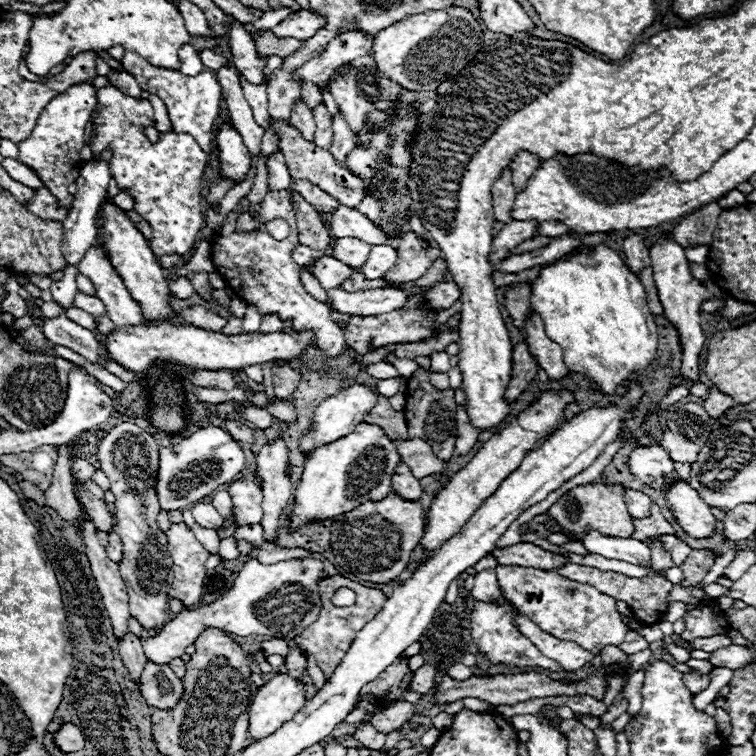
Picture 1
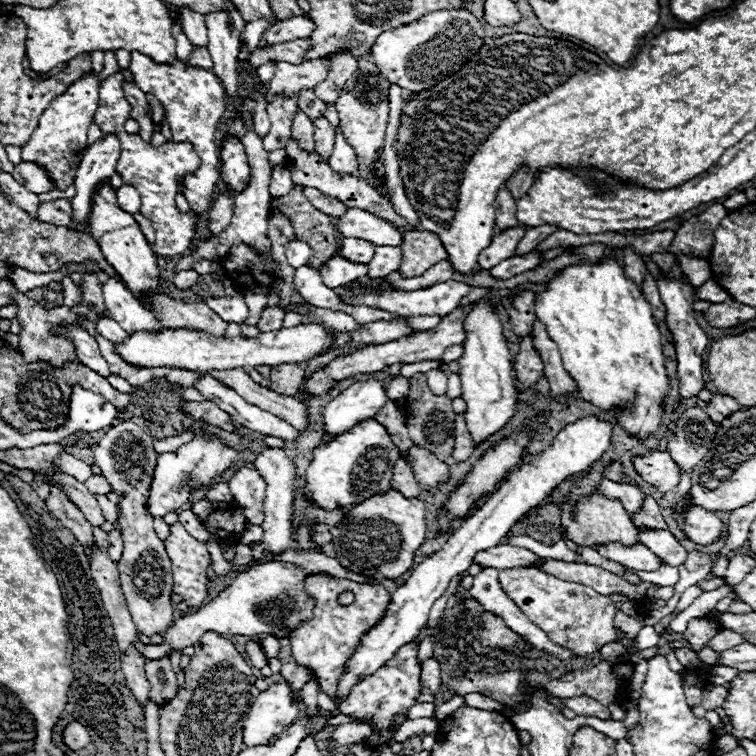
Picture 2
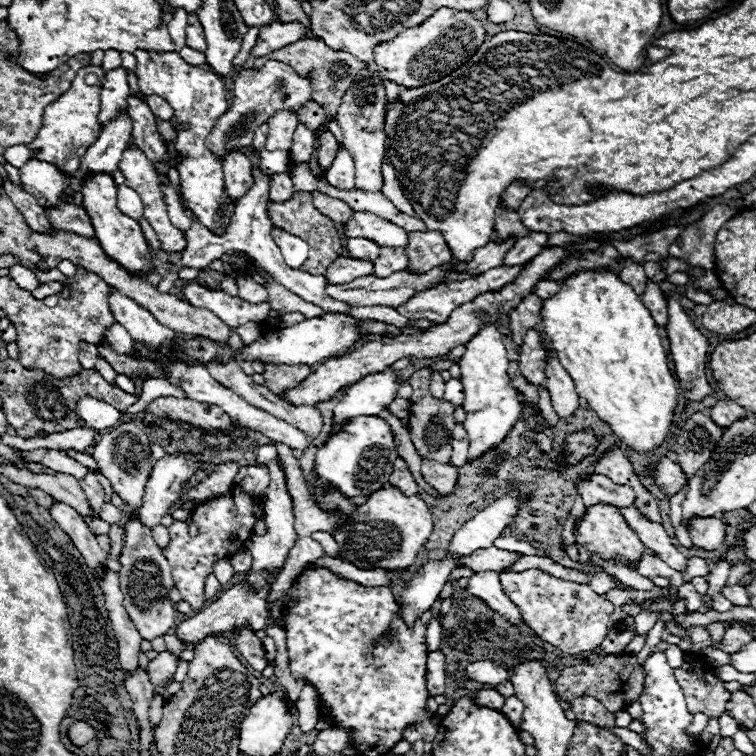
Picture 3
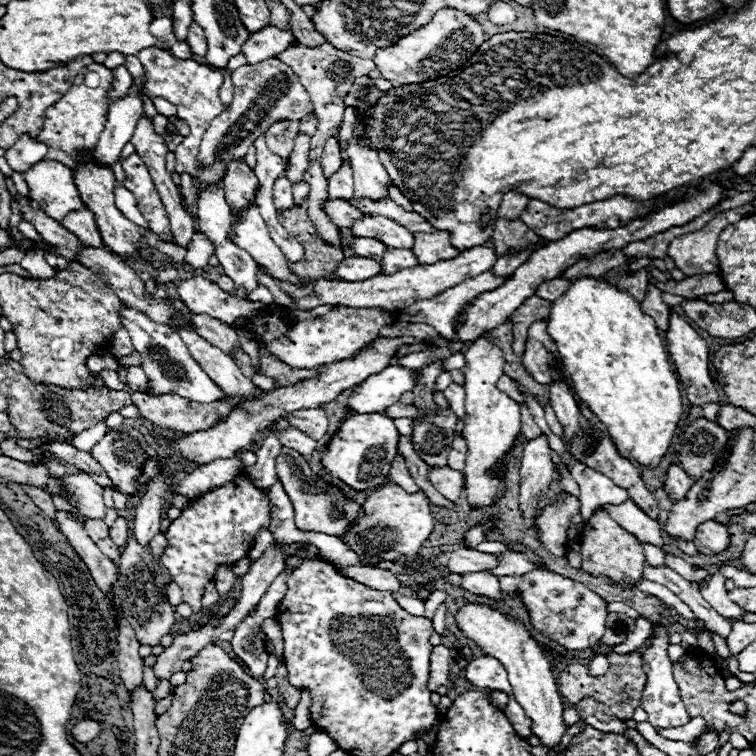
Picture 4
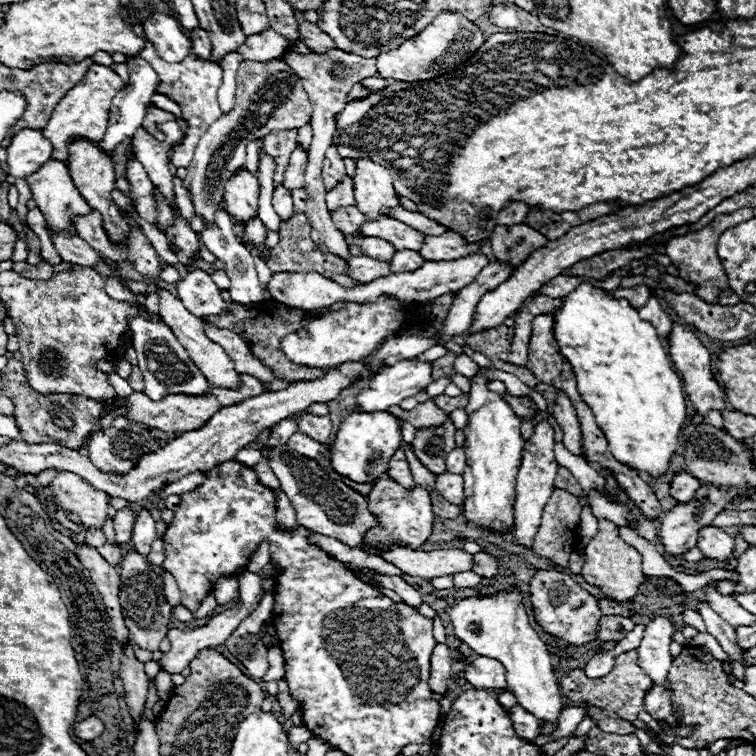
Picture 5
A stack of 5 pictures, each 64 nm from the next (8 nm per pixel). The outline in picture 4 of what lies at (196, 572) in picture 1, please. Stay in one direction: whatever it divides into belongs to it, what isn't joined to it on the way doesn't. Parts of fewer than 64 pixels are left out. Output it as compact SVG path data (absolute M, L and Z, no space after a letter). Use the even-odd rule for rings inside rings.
M238 474L230 484L222 486L222 488L216 488L216 490L204 494L202 498L190 500L190 504L186 508L182 508L182 516L176 518L170 524L170 528L166 530L168 546L166 546L164 554L162 554L162 564L168 566L172 580L182 590L182 600L186 604L190 604L190 608L194 612L202 610L202 594L204 594L206 584L214 578L216 568L220 564L234 564L240 558L244 558L250 552L252 544L254 544L256 532L262 526L268 528L268 524L270 524L270 502L268 502L268 496L266 496L264 490L254 488L244 474Z

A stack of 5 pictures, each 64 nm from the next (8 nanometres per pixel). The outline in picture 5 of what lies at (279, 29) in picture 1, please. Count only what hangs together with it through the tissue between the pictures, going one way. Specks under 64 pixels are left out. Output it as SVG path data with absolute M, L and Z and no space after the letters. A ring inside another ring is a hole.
M260 32L256 36L248 36L246 42L240 46L238 54L244 60L254 60L254 62L268 62L274 58L280 58L288 48L288 40L280 36L278 32Z

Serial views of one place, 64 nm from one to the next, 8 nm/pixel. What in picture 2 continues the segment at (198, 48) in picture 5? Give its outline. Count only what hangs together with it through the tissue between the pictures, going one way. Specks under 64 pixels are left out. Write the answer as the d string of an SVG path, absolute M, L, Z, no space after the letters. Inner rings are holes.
M180 8L182 16L182 28L188 40L194 46L206 46L208 44L208 28L206 28L206 18L200 12L194 12L190 8Z

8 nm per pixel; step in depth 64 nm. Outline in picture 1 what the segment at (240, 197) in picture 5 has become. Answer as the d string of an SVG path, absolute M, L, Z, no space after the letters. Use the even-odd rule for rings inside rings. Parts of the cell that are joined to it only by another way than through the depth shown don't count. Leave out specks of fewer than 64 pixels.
M222 124L216 134L216 156L224 178L242 182L250 170L250 152L232 124Z

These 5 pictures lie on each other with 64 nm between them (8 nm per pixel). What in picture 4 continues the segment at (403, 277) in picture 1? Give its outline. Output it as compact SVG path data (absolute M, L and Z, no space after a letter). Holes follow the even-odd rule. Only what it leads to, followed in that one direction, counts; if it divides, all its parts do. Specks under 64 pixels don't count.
M436 230L432 234L422 234L416 232L414 234L414 246L412 252L416 252L420 264L434 264L440 260L450 260L458 256L458 250L450 244L450 234Z

